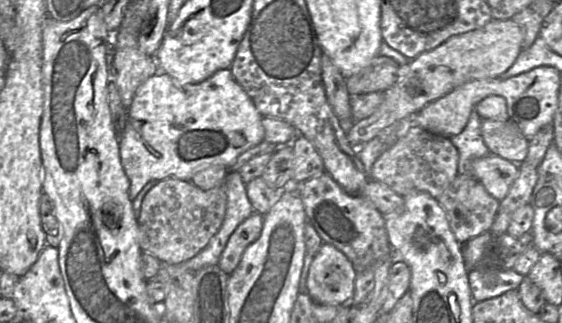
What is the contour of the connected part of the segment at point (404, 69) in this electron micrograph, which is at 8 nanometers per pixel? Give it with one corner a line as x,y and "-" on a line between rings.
492,19
485,26
463,34
450,37
440,46
422,53
417,58
410,60
407,66
401,66
401,72
396,82
384,92
383,101
377,110
369,117
360,120
346,133
353,150
359,145
364,145
372,140
383,129
398,123
402,119
410,118
419,112
428,103
448,94
460,85
476,80
498,78
507,71
518,58
522,51
523,30
512,19

